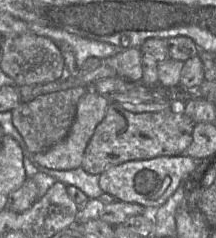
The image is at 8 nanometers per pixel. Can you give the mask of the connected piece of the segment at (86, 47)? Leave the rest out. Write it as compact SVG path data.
M28 22L28 27L33 33L51 39L58 46L69 46L75 55L78 68L90 57L105 59L113 57L119 51L118 47L110 43L85 39L66 31L65 33L50 31L31 22Z

